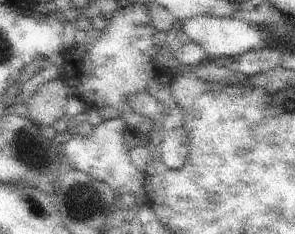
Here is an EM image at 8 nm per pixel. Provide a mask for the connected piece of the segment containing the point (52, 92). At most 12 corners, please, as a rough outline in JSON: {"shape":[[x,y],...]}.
{"shape":[[63,76],[28,100],[34,124],[53,127],[67,117],[74,92]]}

